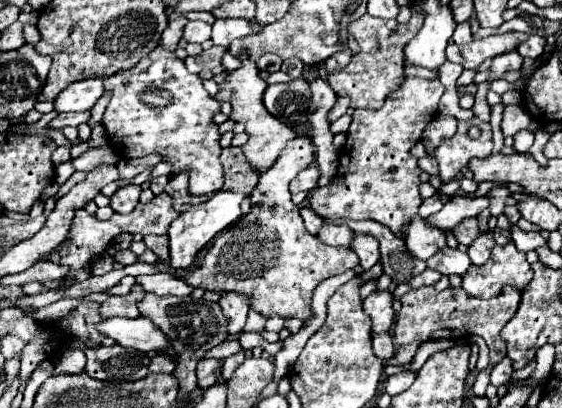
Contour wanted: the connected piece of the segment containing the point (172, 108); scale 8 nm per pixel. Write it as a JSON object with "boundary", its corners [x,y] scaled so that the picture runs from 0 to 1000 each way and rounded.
{"boundary":[[[276,115],[230,179],[190,189],[183,213],[198,233],[183,282],[183,311],[194,360],[208,385],[244,390],[269,375],[286,380],[304,400],[304,429],[336,419],[336,468],[343,478],[372,478],[397,458],[397,414],[390,400],[393,331],[379,301],[379,282],[390,277],[390,248],[365,223],[354,184],[336,179],[308,125]]]}

